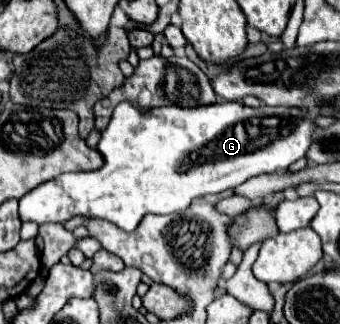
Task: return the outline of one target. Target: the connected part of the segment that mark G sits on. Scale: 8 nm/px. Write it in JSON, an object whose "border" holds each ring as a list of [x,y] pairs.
{"border":[[[238,101],[214,103],[208,107],[182,109],[176,105],[140,111],[130,103],[120,103],[114,109],[108,129],[102,133],[98,153],[104,157],[104,165],[86,173],[64,173],[44,185],[32,189],[20,199],[20,221],[66,223],[72,217],[106,219],[124,231],[134,231],[146,213],[178,213],[188,209],[192,199],[222,193],[242,185],[246,179],[284,171],[288,165],[306,155],[312,143],[312,131],[316,129],[306,109],[294,107],[246,107]]]}

